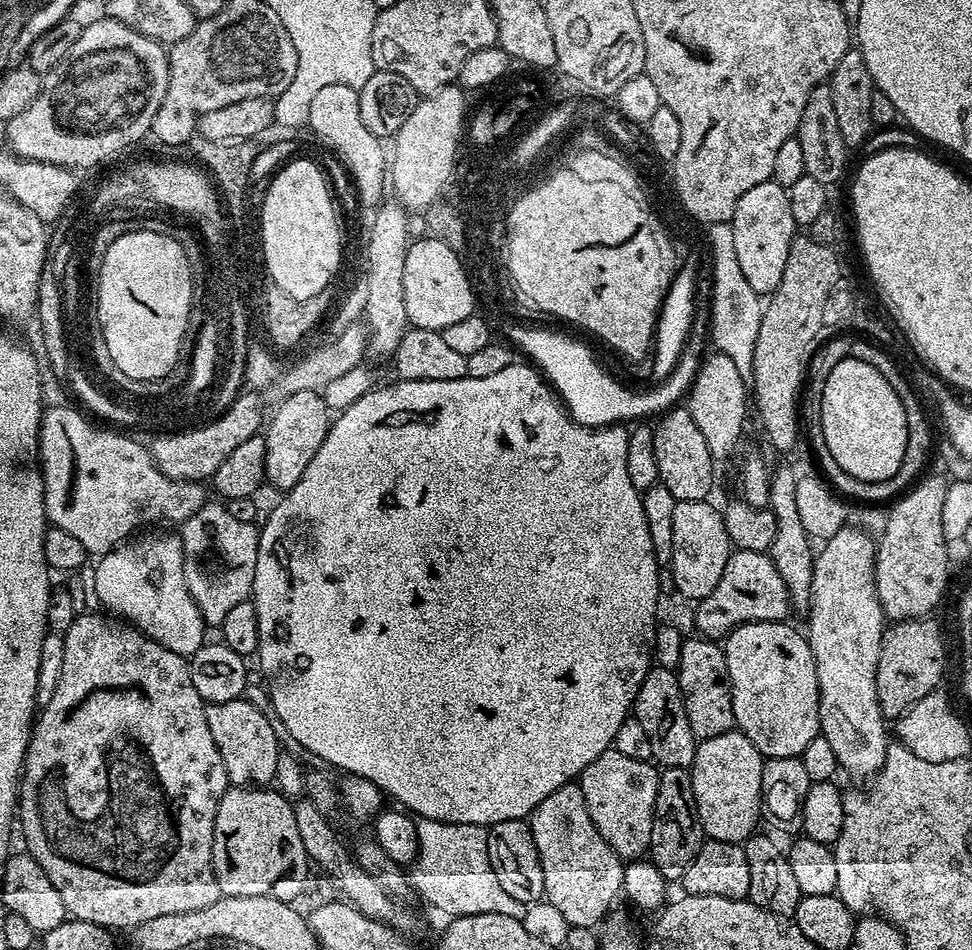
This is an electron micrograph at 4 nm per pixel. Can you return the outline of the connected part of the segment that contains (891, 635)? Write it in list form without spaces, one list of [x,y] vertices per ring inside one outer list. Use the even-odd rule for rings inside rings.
[[[932,618],[902,620],[885,627],[878,654],[876,685],[878,706],[882,706],[882,714],[886,718],[903,716],[914,702],[941,687],[940,679],[948,664],[948,648],[944,645],[943,630],[934,621]]]

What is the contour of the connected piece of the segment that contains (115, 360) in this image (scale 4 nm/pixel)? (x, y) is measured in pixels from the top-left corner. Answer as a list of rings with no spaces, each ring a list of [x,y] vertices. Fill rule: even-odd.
[[[133,230],[123,234],[122,238],[118,238],[116,242],[108,250],[106,250],[105,260],[102,262],[101,272],[99,274],[99,284],[95,286],[96,293],[96,316],[100,319],[98,329],[105,338],[105,350],[107,359],[110,361],[111,367],[115,367],[117,373],[129,375],[130,378],[140,380],[153,380],[154,378],[162,378],[166,374],[170,374],[171,368],[177,359],[182,356],[180,347],[184,344],[184,335],[189,335],[188,320],[191,319],[193,304],[193,282],[190,262],[186,258],[186,254],[182,250],[182,246],[172,237],[166,234],[154,233],[147,230]]]

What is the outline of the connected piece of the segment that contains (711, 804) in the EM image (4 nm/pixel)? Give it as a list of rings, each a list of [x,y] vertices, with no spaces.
[[[733,730],[726,734],[718,734],[718,738],[706,738],[696,745],[696,757],[691,766],[692,781],[694,782],[694,802],[698,806],[698,818],[704,827],[707,839],[731,844],[743,844],[749,836],[757,831],[756,823],[761,823],[760,791],[762,790],[762,766],[765,757],[746,738],[743,732]]]

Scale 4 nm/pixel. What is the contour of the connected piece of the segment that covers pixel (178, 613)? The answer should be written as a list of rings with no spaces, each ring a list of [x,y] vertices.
[[[168,532],[139,536],[95,561],[96,596],[109,608],[105,608],[109,613],[140,629],[166,650],[174,650],[174,654],[189,658],[206,643],[206,625],[186,586],[184,547],[180,537]]]

